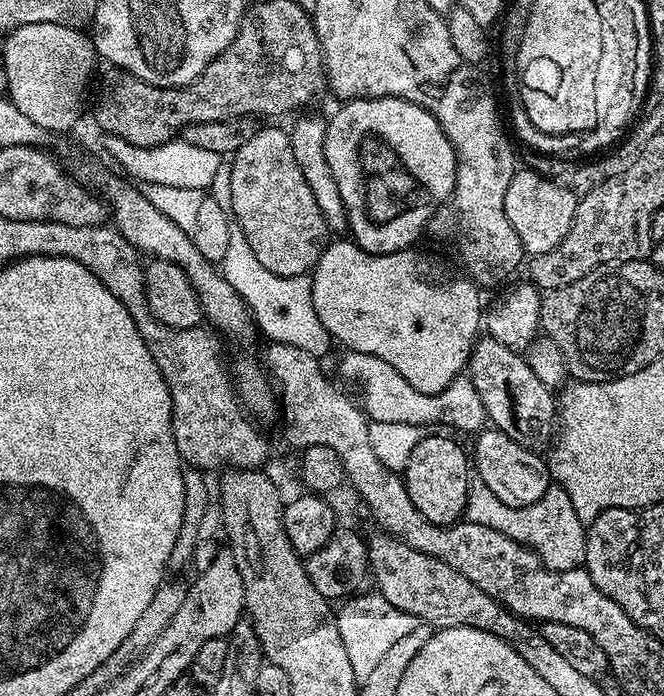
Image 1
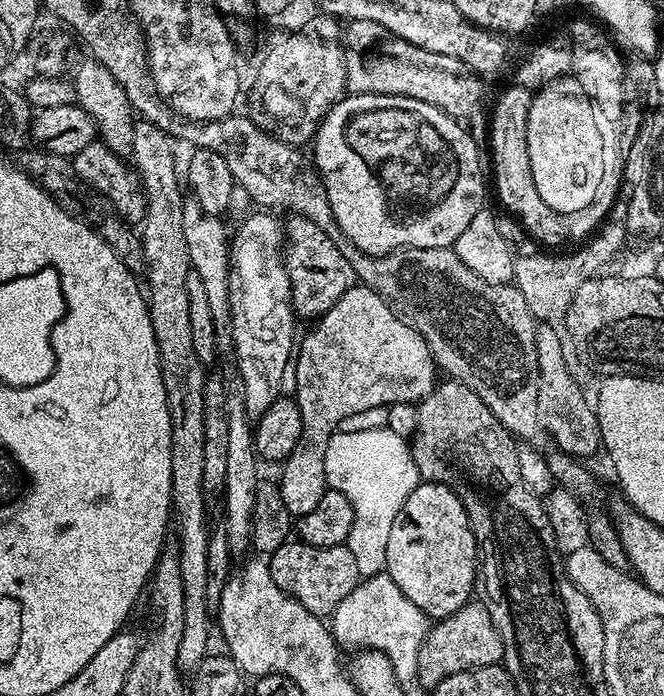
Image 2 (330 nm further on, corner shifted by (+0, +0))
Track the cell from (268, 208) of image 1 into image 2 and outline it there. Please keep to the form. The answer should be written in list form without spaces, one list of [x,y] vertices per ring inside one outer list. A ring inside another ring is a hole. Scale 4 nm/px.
[[[295,214],[287,219],[284,224],[284,265],[292,291],[292,311],[301,321],[315,322],[357,283],[356,275],[350,262],[346,262],[342,250],[338,250],[338,246],[334,246],[327,234],[314,226],[314,222]]]

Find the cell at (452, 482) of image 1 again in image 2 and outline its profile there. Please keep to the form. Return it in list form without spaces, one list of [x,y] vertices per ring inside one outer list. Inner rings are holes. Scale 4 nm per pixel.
[[[421,482],[414,494],[402,502],[402,510],[398,510],[398,518],[394,518],[394,527],[390,530],[390,539],[386,541],[386,571],[394,582],[398,582],[398,590],[402,590],[402,594],[406,594],[406,598],[410,598],[418,610],[436,622],[454,614],[473,599],[472,587],[478,584],[475,536],[462,502],[446,485]]]

